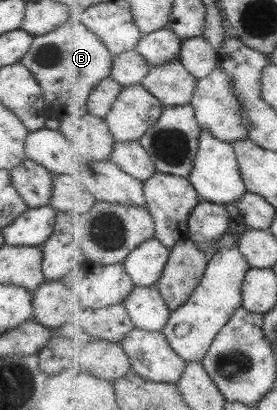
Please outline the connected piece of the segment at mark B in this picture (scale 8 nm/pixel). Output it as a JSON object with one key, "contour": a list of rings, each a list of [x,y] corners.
{"contour":[[[68,21],[55,30],[47,32],[47,34],[33,36],[27,52],[20,58],[18,63],[29,70],[29,73],[33,75],[33,79],[40,87],[45,102],[44,114],[53,124],[64,116],[85,116],[90,114],[88,110],[89,96],[102,81],[111,77],[114,57],[115,55],[108,49],[108,46],[105,46],[105,43],[97,34],[89,30],[88,26],[81,22],[73,23]]]}

